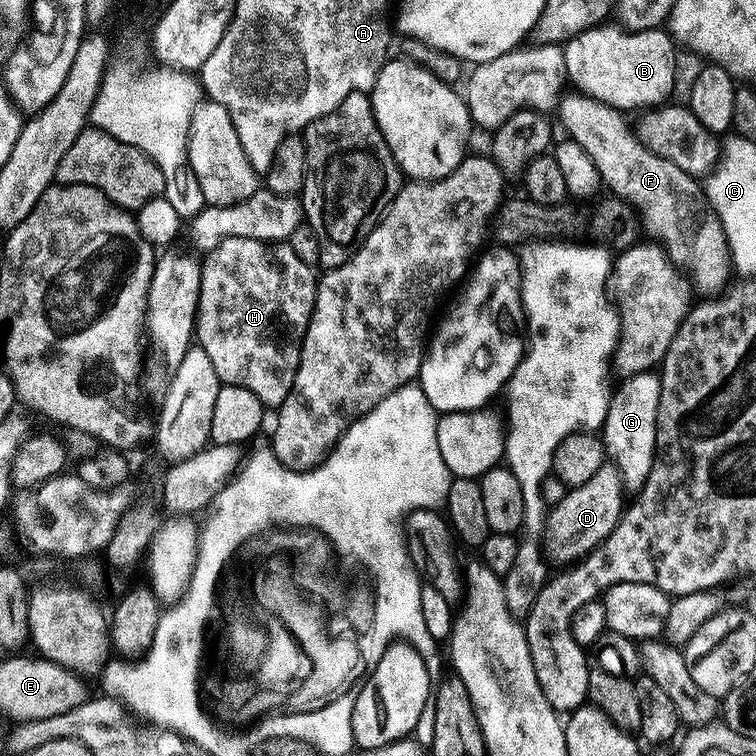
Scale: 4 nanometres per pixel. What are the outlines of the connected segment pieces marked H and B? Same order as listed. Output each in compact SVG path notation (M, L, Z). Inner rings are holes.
M226 238L212 252L207 253L203 257L204 266L199 269L200 274L200 296L198 311L198 338L202 340L204 348L203 355L210 358L210 362L214 366L214 374L218 374L221 385L233 384L234 386L242 386L246 390L250 390L250 394L254 394L260 399L265 409L279 409L280 403L286 398L286 394L290 394L290 390L294 386L294 374L300 365L300 347L304 344L304 335L308 329L308 323L312 321L312 307L316 301L316 286L318 276L313 265L302 262L302 258L298 258L298 254L294 254L294 250L286 242L265 242L263 240L255 240L254 238Z
M603 24L585 28L563 45L567 79L573 80L583 95L621 110L644 108L664 99L676 78L671 38L660 28L635 32L623 26L611 28Z

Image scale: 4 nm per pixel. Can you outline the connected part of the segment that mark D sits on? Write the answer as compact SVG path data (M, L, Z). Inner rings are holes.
M605 462L594 478L582 482L582 486L565 491L562 502L551 505L546 518L546 533L542 538L546 556L553 565L567 566L593 552L619 524L624 515L624 473L619 465Z

